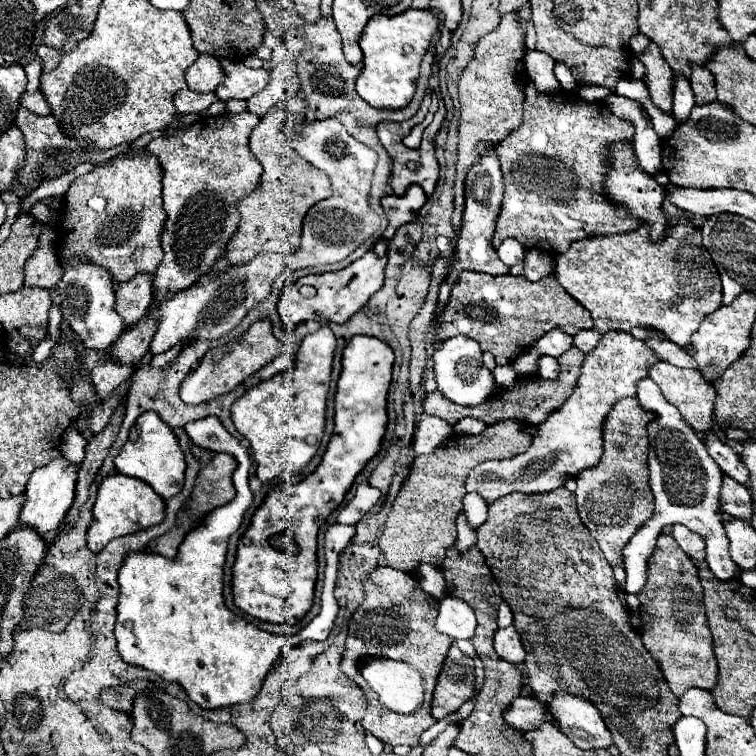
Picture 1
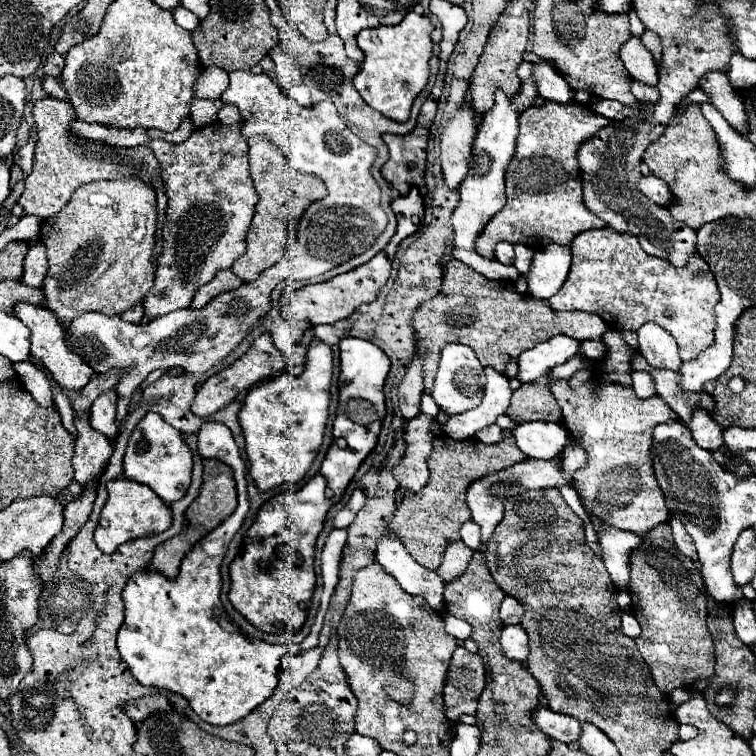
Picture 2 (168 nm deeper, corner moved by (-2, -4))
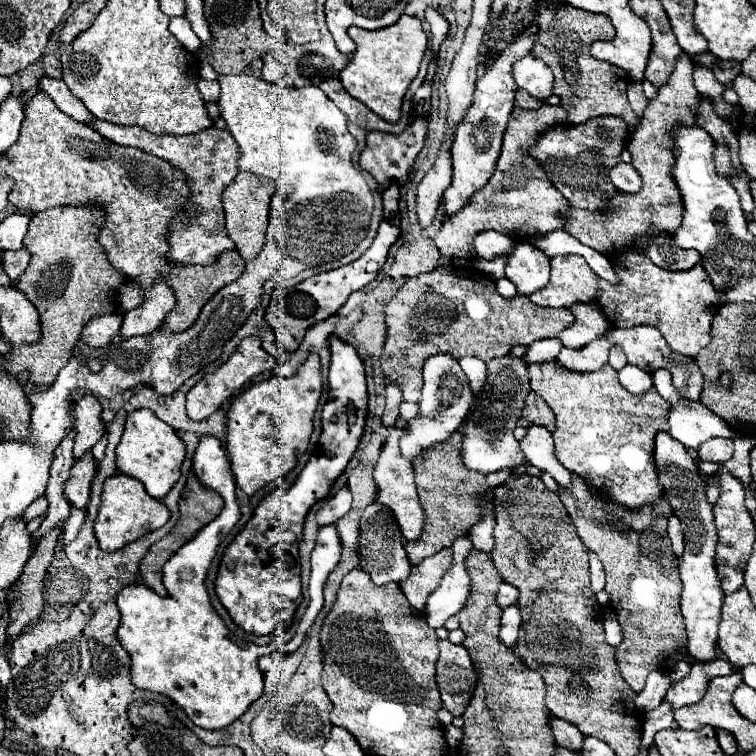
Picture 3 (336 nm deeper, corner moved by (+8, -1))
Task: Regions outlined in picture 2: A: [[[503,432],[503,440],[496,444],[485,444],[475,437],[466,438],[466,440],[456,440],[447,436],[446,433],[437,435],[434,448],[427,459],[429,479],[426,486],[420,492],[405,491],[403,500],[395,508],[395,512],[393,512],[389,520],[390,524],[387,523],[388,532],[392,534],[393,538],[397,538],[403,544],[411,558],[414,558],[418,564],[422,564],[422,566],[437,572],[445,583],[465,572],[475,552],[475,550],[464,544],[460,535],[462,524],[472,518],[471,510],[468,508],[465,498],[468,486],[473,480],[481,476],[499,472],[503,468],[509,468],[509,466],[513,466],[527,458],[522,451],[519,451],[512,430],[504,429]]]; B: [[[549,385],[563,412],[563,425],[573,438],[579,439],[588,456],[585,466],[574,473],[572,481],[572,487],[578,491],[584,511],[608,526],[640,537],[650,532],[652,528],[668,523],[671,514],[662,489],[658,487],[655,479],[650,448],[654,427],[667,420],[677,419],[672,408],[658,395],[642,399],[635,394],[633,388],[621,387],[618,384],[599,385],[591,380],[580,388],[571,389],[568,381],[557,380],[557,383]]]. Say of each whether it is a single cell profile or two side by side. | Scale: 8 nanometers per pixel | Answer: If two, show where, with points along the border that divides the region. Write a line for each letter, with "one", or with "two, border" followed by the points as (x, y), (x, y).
A: two, border (460, 539), (454, 540), (445, 548), (442, 560), (434, 570)
B: one

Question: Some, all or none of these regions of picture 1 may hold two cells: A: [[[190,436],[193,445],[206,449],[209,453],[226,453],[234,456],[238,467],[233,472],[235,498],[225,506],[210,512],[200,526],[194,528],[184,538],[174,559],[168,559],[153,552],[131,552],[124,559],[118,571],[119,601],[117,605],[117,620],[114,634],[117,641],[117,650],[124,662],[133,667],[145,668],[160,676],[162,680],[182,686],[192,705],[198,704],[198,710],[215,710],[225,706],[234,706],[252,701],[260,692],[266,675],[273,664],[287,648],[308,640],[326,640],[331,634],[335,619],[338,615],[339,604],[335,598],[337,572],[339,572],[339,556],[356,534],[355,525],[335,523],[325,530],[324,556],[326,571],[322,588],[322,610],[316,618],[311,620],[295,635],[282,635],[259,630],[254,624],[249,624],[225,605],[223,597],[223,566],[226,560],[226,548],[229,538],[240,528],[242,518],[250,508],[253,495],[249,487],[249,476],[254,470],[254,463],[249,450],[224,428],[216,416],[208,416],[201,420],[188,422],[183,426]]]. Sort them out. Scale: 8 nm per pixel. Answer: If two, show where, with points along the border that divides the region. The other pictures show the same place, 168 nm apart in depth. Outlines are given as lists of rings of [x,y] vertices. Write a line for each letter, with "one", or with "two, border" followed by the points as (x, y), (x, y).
A: one

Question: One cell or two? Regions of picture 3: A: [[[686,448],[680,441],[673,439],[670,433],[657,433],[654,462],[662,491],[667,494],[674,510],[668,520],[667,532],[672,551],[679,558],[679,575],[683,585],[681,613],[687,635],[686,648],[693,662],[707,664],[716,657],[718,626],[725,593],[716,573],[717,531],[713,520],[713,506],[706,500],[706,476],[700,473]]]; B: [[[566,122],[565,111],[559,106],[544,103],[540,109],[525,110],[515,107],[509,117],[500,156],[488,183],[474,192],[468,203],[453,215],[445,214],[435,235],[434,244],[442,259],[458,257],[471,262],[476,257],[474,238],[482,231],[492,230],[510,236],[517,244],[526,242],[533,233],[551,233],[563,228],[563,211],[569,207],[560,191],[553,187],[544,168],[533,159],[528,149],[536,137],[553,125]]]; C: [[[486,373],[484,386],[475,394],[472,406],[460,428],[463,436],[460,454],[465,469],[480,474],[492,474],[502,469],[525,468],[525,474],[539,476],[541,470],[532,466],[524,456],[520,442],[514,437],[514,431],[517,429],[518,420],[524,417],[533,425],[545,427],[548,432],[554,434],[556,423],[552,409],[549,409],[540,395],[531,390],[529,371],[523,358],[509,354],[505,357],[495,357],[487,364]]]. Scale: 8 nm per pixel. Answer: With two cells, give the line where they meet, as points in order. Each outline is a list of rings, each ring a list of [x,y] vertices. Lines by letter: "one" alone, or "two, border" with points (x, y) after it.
A: two, border (674, 514), (679, 518), (684, 540), (684, 550), (680, 558)
B: one
C: two, border (530, 389), (521, 410), (522, 416)

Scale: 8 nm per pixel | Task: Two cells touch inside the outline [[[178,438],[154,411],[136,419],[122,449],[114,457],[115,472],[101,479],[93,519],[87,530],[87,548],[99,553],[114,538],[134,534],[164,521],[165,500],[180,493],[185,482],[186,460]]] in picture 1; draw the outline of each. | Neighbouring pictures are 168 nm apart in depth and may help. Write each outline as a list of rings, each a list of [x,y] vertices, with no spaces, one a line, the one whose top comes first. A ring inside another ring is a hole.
[[[154,411],[143,412],[136,419],[122,449],[114,457],[115,472],[138,478],[168,500],[180,493],[185,482],[186,460],[180,449],[178,438],[168,424],[165,424]]]
[[[117,472],[101,479],[95,502],[93,519],[87,530],[87,548],[94,553],[99,553],[114,538],[157,526],[165,517],[165,501],[149,484]]]

